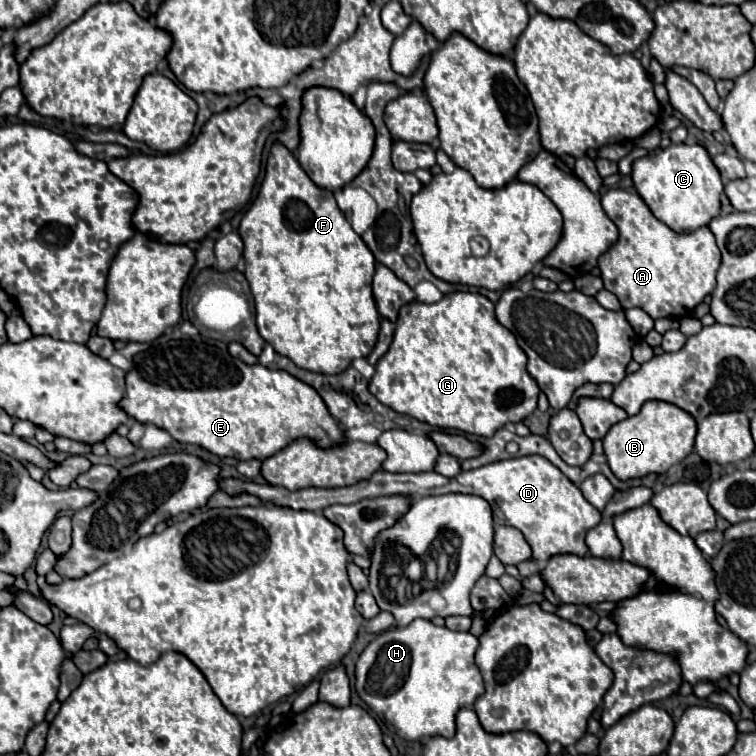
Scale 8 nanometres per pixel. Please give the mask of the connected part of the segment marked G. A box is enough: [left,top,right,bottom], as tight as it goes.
[369,292,539,436]

